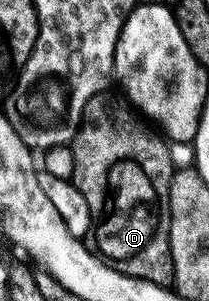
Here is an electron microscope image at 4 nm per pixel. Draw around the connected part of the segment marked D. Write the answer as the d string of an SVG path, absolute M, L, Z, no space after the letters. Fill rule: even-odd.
M98 117L95 121L83 120L74 137L72 181L82 192L92 214L92 238L98 244L97 252L107 262L113 263L130 277L166 285L174 276L170 254L170 223L168 191L170 180L176 172L176 164L170 158L171 146L161 136L153 137L145 124L121 121L118 117Z

